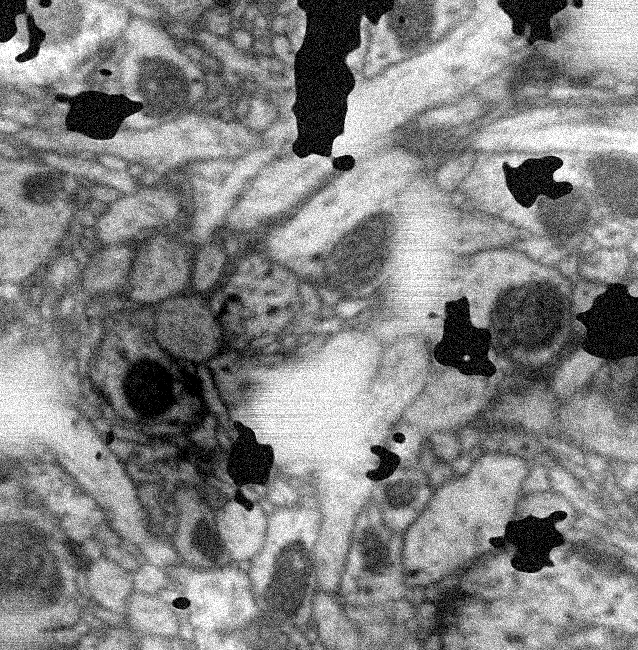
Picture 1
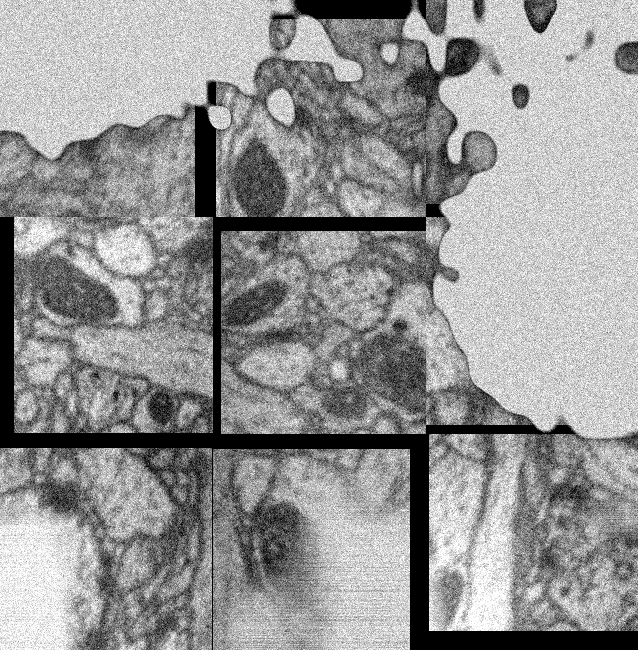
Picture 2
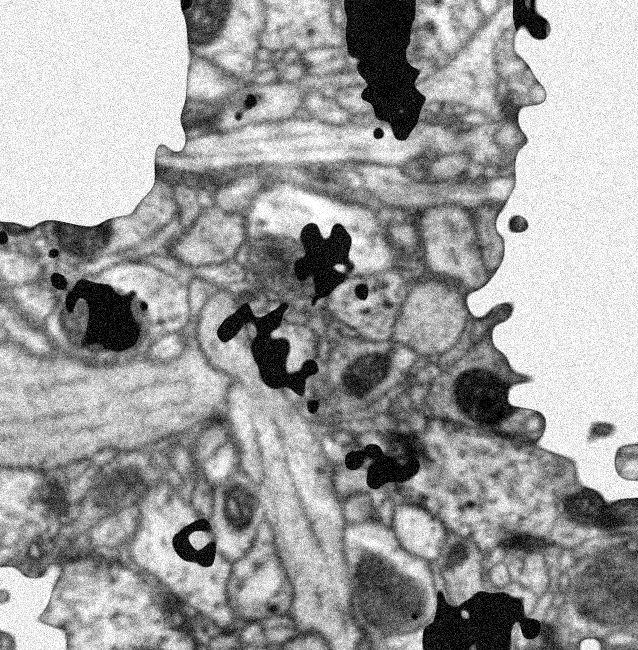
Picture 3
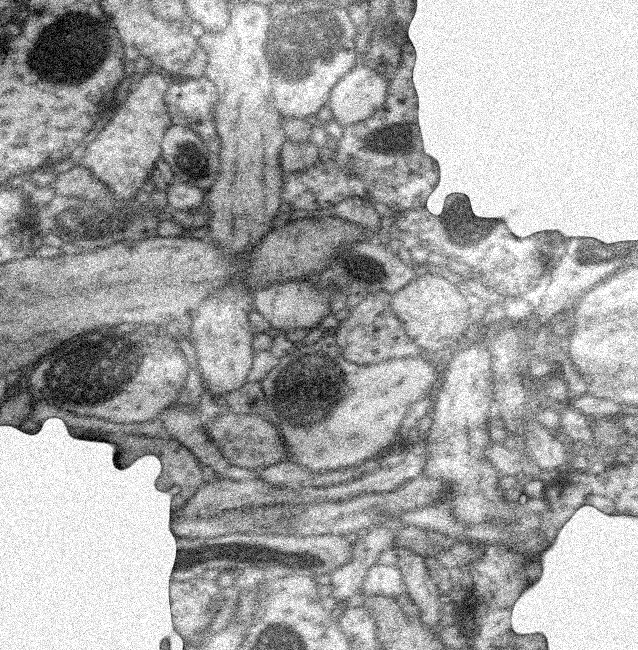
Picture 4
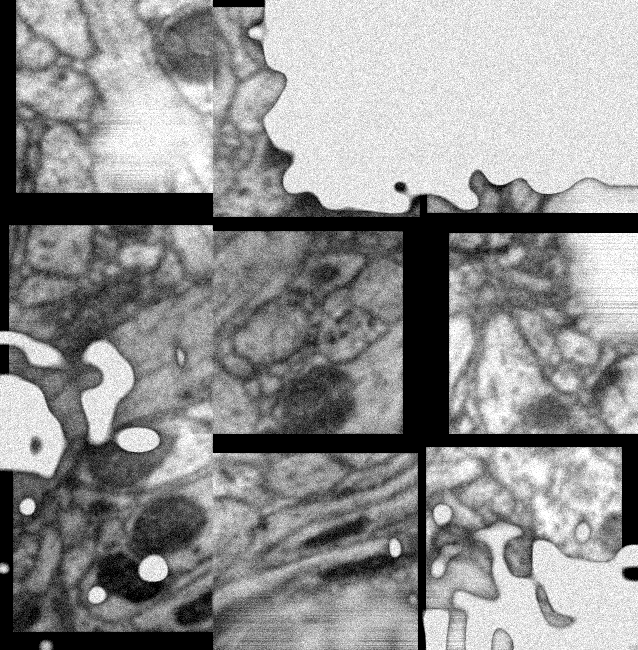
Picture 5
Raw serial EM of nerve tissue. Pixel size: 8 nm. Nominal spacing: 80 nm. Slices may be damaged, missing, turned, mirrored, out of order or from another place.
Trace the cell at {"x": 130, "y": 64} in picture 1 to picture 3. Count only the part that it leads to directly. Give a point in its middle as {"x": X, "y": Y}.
{"x": 469, "y": 81}

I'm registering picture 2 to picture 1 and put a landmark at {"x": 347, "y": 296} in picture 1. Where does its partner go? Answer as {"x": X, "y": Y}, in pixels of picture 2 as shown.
{"x": 359, "y": 364}

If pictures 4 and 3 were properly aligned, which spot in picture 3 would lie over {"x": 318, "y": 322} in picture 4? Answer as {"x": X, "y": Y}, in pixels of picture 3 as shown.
{"x": 315, "y": 326}

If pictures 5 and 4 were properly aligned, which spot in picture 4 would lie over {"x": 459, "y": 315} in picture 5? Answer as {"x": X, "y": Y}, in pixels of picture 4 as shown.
{"x": 442, "y": 348}

